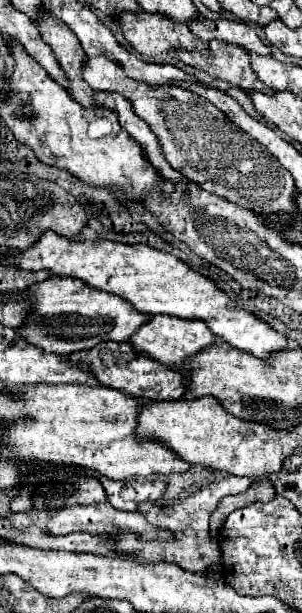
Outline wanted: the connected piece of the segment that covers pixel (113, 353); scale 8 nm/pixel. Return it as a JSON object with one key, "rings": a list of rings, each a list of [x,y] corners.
{"rings":[[[101,342],[95,348],[75,352],[69,358],[75,362],[81,362],[81,364],[91,364],[93,374],[97,376],[97,380],[103,386],[117,388],[125,394],[131,394],[131,396],[137,396],[143,400],[151,400],[151,402],[179,400],[179,398],[185,398],[185,394],[187,394],[183,372],[167,368],[167,366],[159,364],[157,360],[153,360],[151,356],[137,352],[129,342]]]}

